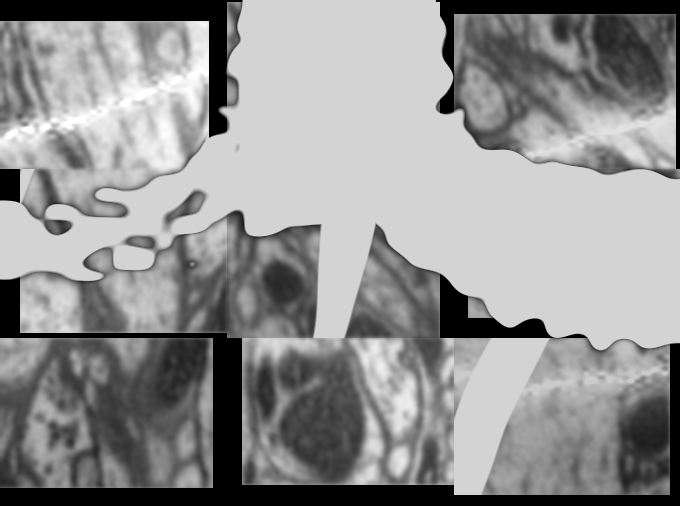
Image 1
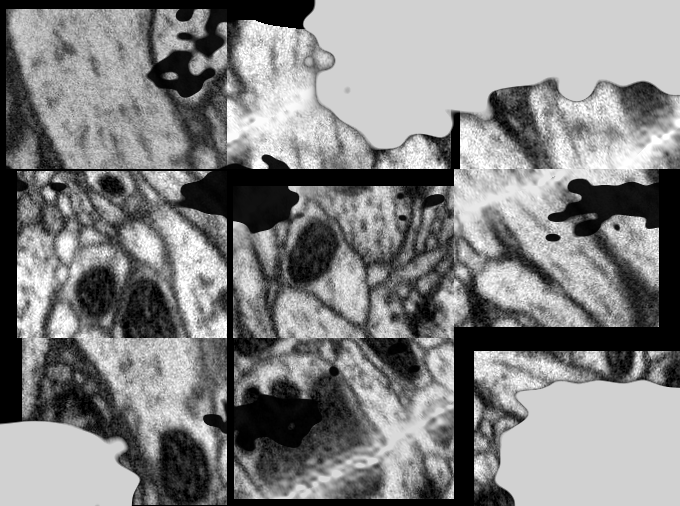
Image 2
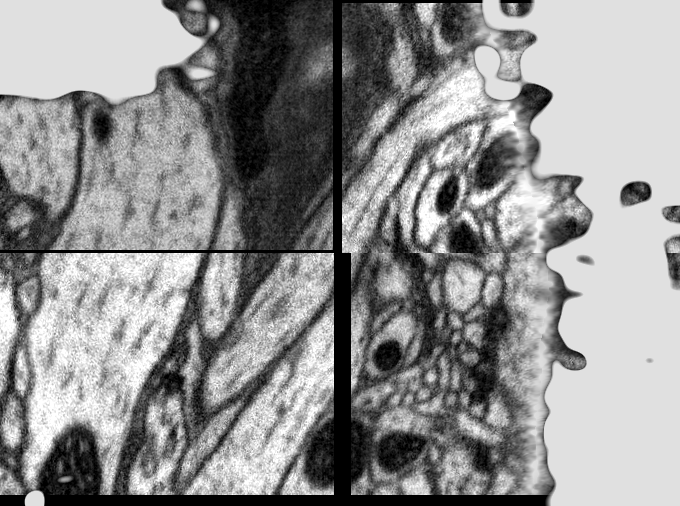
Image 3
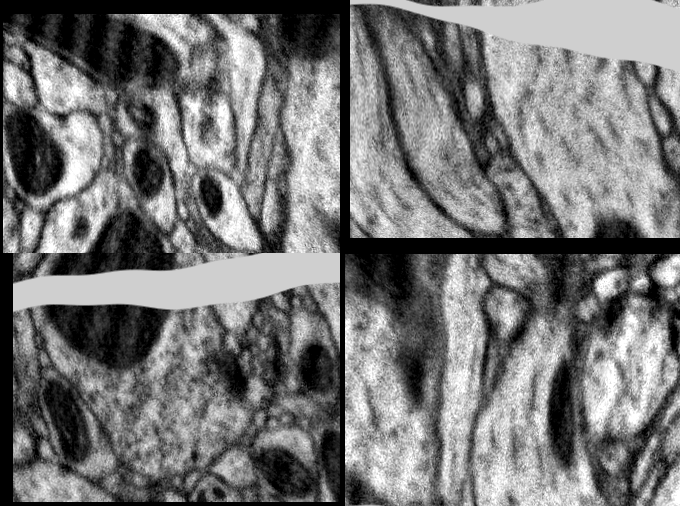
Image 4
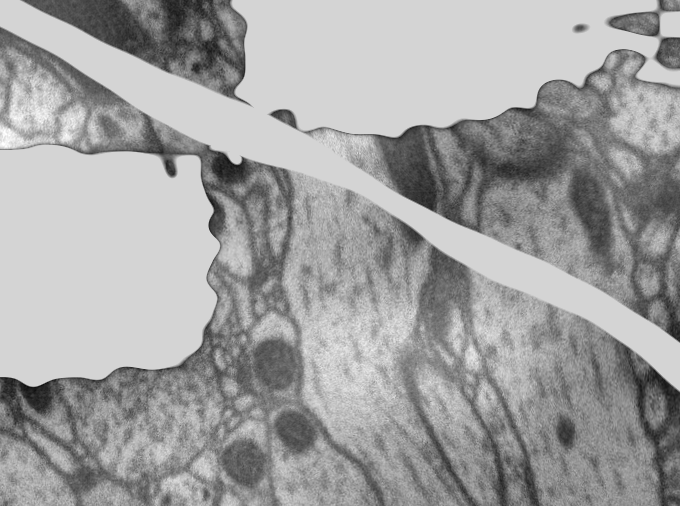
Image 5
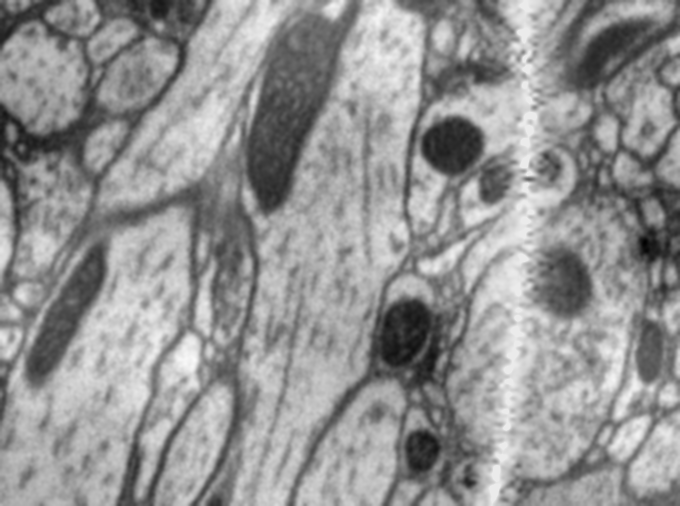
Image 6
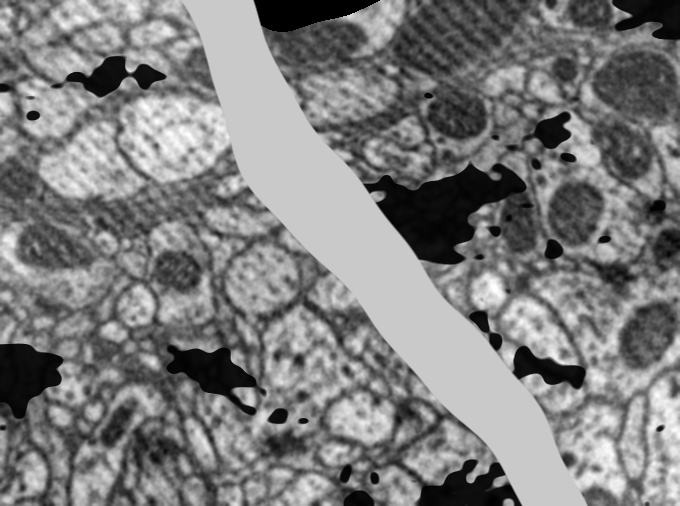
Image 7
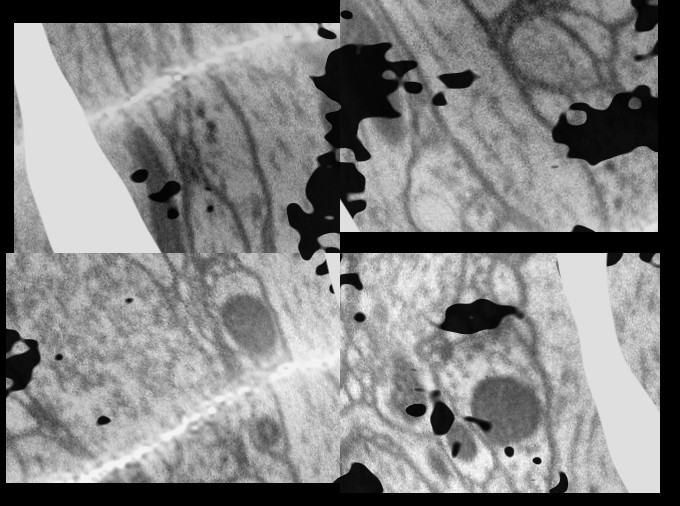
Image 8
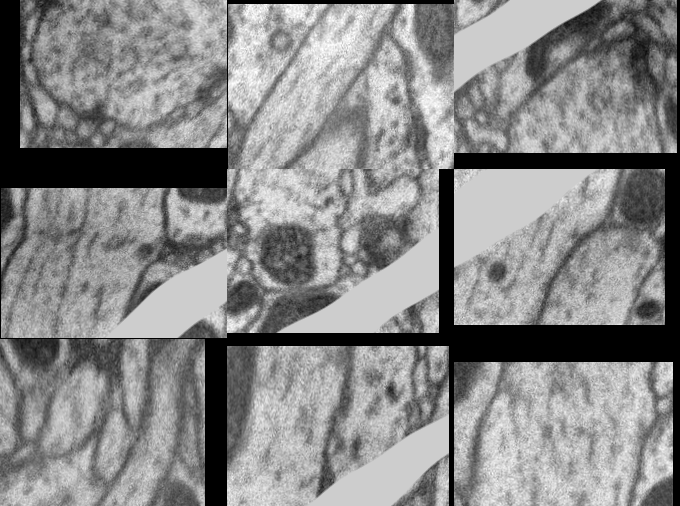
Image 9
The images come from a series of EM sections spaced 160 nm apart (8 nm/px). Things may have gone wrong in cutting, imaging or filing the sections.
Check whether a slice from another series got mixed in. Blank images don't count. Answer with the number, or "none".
7

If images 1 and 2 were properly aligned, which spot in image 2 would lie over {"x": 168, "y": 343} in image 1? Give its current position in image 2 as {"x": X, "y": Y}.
{"x": 192, "y": 354}

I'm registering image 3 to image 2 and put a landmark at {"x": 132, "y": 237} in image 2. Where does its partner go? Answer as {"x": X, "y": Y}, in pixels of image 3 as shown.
{"x": 356, "y": 403}

